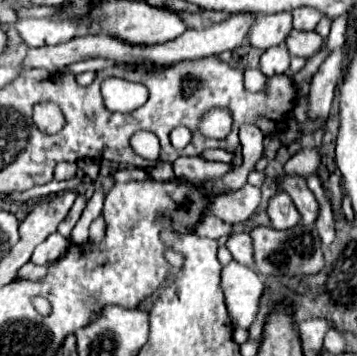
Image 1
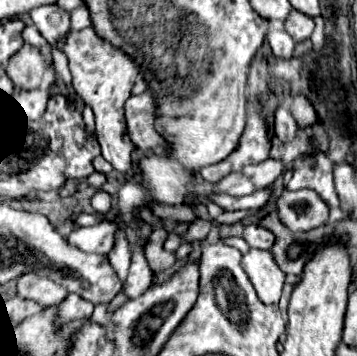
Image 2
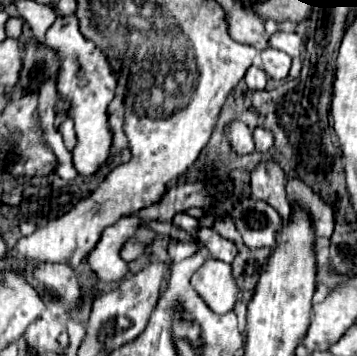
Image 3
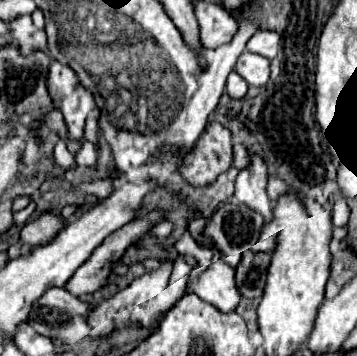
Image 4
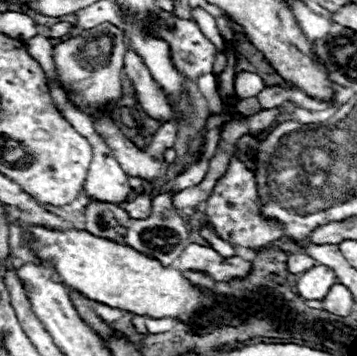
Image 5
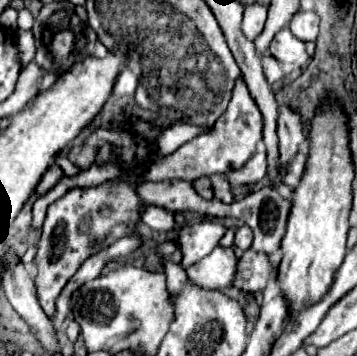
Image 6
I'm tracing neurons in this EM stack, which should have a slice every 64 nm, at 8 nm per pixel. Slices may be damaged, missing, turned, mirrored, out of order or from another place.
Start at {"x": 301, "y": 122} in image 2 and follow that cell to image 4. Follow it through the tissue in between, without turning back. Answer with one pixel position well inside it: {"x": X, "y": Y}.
{"x": 241, "y": 155}

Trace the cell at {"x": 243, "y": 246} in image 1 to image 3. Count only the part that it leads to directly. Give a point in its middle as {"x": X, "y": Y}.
{"x": 222, "y": 249}

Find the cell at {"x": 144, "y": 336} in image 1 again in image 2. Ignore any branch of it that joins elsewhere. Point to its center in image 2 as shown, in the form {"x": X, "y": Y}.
{"x": 143, "y": 325}

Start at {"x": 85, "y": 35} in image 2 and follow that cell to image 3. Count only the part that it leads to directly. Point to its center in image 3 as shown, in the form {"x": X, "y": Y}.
{"x": 84, "y": 77}

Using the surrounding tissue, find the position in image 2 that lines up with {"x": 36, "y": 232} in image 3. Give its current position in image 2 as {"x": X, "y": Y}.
{"x": 87, "y": 228}

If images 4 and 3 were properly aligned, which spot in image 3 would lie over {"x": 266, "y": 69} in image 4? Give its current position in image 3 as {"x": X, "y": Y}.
{"x": 285, "y": 65}

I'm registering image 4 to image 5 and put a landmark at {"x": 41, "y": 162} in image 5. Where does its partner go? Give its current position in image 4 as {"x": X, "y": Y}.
{"x": 202, "y": 350}

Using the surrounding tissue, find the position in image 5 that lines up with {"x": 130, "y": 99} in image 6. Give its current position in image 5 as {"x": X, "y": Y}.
{"x": 292, "y": 117}

